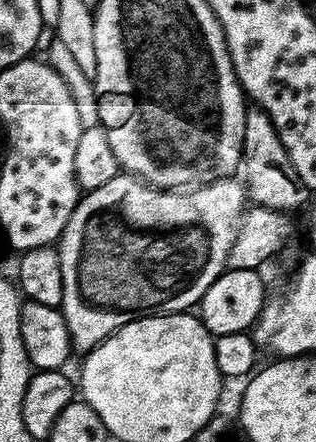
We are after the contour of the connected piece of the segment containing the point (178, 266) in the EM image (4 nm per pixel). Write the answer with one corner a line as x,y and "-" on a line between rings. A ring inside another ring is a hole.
120,172
109,184
101,184
101,188
93,188
80,197
57,243
63,281
61,309
76,351
92,350
114,330
138,318
181,314
198,307
209,284
228,269
227,257
243,220
245,186
235,180
228,176
194,188
158,190
133,174

